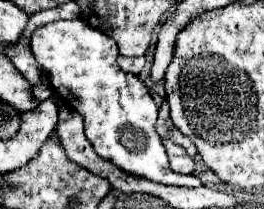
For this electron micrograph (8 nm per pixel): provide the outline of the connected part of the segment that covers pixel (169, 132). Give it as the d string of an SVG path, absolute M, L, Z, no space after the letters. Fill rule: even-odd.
M166 101L162 103L160 113L158 113L156 133L158 133L162 139L170 139L170 141L174 141L176 145L184 147L184 149L186 149L186 153L188 153L190 157L194 157L194 155L196 155L196 147L192 145L192 141L190 141L188 137L184 137L178 129L174 129L174 125L172 125L172 121L170 121L170 113L168 113L168 103L166 103Z

